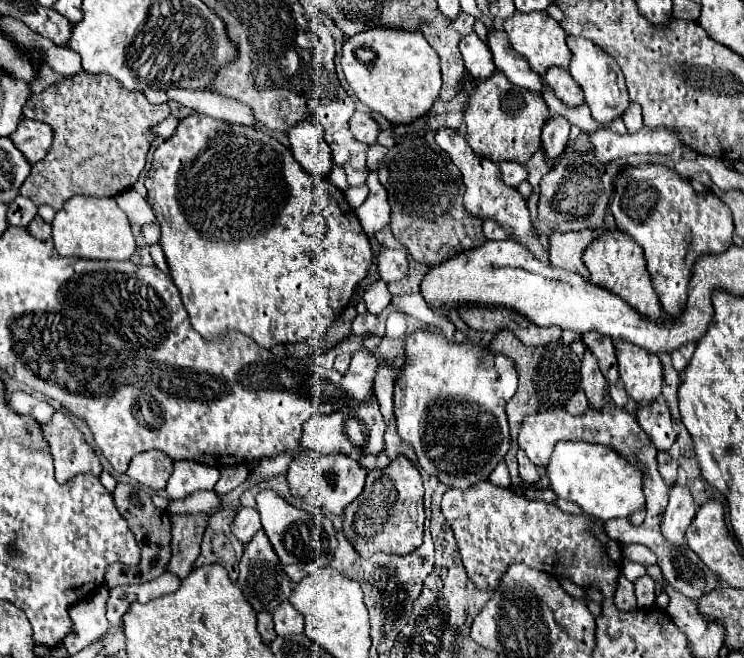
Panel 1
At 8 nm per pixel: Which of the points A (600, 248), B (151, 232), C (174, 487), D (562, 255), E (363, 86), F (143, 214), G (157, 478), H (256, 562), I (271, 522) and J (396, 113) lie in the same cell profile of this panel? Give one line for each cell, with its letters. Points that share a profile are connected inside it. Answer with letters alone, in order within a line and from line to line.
A
B
C
D
E J
F
G
H
I

